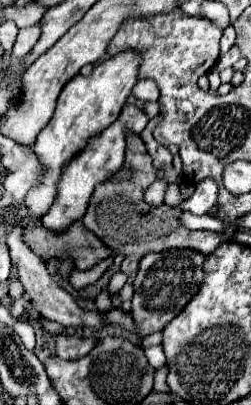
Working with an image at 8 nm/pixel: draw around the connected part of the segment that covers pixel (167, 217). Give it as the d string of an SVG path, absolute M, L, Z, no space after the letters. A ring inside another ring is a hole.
M135 133L127 135L127 153L125 153L123 165L125 167L131 165L135 169L135 177L127 179L127 181L105 181L105 183L97 185L81 221L89 231L93 231L101 241L105 241L105 245L109 245L111 249L125 255L125 261L121 263L121 271L127 275L127 283L123 285L119 295L123 301L131 301L133 277L137 273L139 259L145 253L181 247L181 249L197 249L205 255L209 255L209 253L213 253L213 249L217 249L217 245L221 245L225 241L225 237L221 237L221 233L213 233L213 231L203 231L203 229L191 231L191 229L183 227L179 221L181 213L183 213L181 209L173 209L165 203L161 203L161 205L147 205L145 203L143 193L147 189L147 183L155 181L157 173L155 173L153 159L147 153L143 139Z

